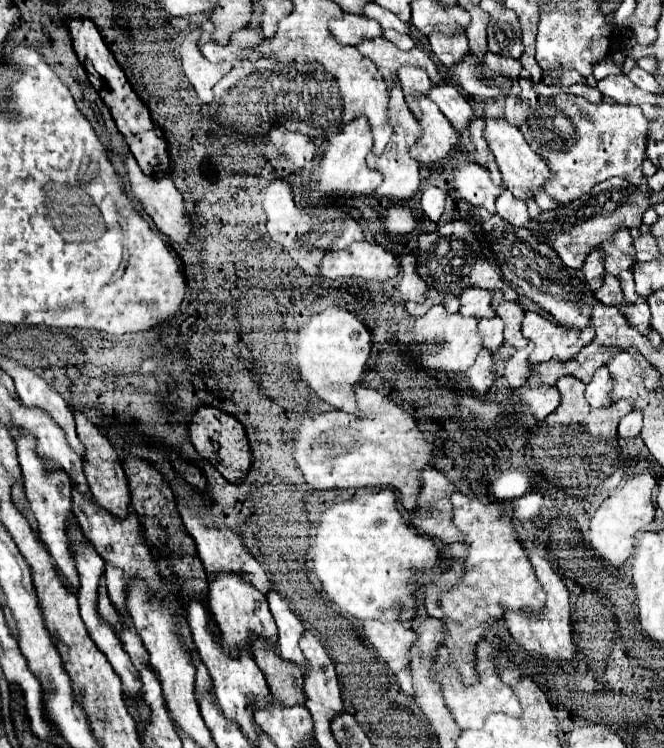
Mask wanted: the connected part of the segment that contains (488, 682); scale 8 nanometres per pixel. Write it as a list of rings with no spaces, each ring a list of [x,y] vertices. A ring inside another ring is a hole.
[[[486,641],[478,643],[478,647],[476,647],[476,673],[478,673],[478,683],[466,687],[460,681],[460,677],[456,673],[456,667],[448,663],[448,651],[444,647],[438,649],[438,657],[436,657],[434,665],[432,665],[430,677],[442,685],[444,701],[446,701],[446,705],[448,705],[448,709],[450,709],[450,713],[452,713],[452,717],[454,717],[454,721],[456,721],[456,725],[460,729],[478,729],[484,723],[486,715],[496,713],[496,711],[502,711],[502,713],[512,715],[512,717],[518,717],[522,713],[520,711],[518,697],[514,695],[514,691],[506,683],[500,681],[500,677],[496,673],[498,669],[496,669],[494,661],[490,659],[490,653],[492,651],[488,649],[488,643]]]

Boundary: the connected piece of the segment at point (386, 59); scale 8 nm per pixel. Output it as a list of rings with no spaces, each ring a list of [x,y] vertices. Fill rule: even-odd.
[[[380,37],[380,39],[364,39],[356,45],[356,49],[360,49],[360,53],[378,67],[378,71],[385,81],[390,81],[394,73],[398,71],[398,67],[404,63],[424,67],[434,83],[442,81],[440,73],[436,71],[434,61],[420,47],[414,47],[410,51],[400,51],[394,43]]]

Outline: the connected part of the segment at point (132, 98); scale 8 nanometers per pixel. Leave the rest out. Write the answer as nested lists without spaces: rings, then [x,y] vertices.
[[[76,17],[76,21],[68,21],[68,31],[72,37],[72,45],[74,51],[78,55],[78,61],[82,63],[82,67],[88,73],[90,83],[94,85],[94,89],[98,91],[98,95],[102,97],[102,101],[108,105],[118,131],[124,135],[130,151],[134,153],[138,165],[142,167],[144,173],[152,173],[152,171],[168,171],[168,151],[166,151],[166,143],[162,139],[162,131],[152,123],[150,113],[146,109],[146,105],[134,95],[124,71],[118,67],[116,59],[112,55],[108,55],[108,47],[102,41],[96,25],[88,19],[80,19]]]

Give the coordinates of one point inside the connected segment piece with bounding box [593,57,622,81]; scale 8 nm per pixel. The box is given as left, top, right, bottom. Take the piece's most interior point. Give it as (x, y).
(603, 69)

